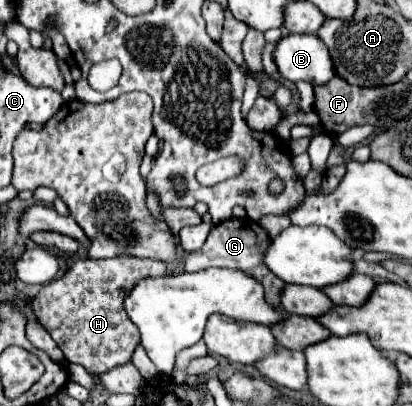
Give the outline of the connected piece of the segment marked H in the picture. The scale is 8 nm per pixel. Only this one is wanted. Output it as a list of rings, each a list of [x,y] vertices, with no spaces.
[[[114,256],[106,260],[76,260],[74,266],[58,280],[46,284],[32,300],[38,322],[60,346],[68,362],[84,366],[90,374],[106,372],[118,364],[130,362],[134,346],[140,342],[138,328],[126,316],[122,300],[128,290],[146,276],[166,274],[160,260],[138,256]]]

